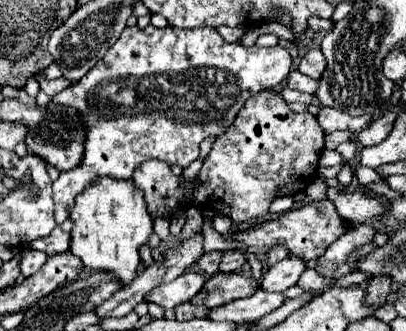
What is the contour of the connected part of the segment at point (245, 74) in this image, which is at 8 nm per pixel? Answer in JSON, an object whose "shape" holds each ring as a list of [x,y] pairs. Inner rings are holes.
{"shape":[[[148,25],[146,29],[140,29],[140,27],[126,27],[120,35],[120,39],[110,47],[110,51],[106,51],[106,55],[74,85],[66,87],[64,91],[60,91],[58,95],[54,95],[54,103],[58,105],[64,105],[64,107],[72,107],[80,117],[82,117],[82,123],[84,123],[84,131],[86,131],[86,141],[84,141],[84,155],[82,155],[82,161],[78,163],[78,167],[70,169],[70,171],[64,171],[60,173],[60,177],[54,181],[52,185],[52,199],[54,199],[54,219],[58,225],[62,225],[64,221],[70,217],[70,211],[74,207],[74,199],[98,177],[110,177],[110,179],[118,179],[118,181],[126,181],[132,177],[132,173],[136,171],[136,167],[148,159],[158,159],[158,161],[166,161],[166,163],[176,163],[180,167],[188,167],[198,155],[200,155],[200,149],[198,145],[206,139],[206,137],[218,137],[222,135],[230,123],[234,121],[236,113],[242,109],[242,105],[246,103],[248,97],[264,91],[264,89],[270,89],[270,87],[276,87],[280,85],[288,73],[290,73],[290,67],[292,67],[292,57],[288,53],[288,49],[276,45],[276,47],[242,47],[238,43],[226,43],[214,29],[176,29],[176,27],[166,27],[166,29],[156,29],[152,25]]]}

